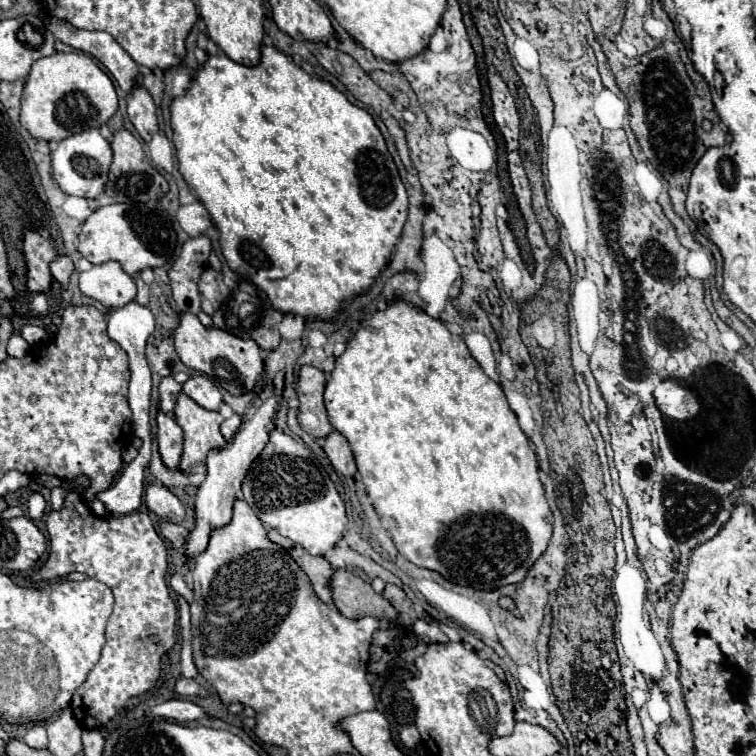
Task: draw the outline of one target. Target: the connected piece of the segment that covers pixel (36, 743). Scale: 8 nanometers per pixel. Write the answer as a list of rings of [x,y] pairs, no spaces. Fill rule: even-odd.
[[[35,723],[27,727],[27,735],[23,737],[23,741],[31,747],[31,749],[45,749],[47,747],[47,731],[43,725]]]

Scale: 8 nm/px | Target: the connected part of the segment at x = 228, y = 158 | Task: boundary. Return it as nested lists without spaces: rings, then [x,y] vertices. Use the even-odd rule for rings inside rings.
[[[275,47],[261,49],[261,61],[257,67],[239,65],[225,55],[209,57],[193,79],[187,95],[173,99],[171,127],[173,143],[177,147],[179,171],[187,185],[193,189],[193,193],[199,197],[199,201],[205,205],[205,209],[211,213],[215,227],[221,233],[221,249],[225,261],[239,277],[253,281],[261,291],[265,291],[273,309],[305,319],[335,321],[341,313],[345,299],[351,295],[365,293],[381,275],[389,255],[397,245],[397,237],[401,237],[403,223],[407,219],[407,191],[373,117],[367,111],[351,105],[347,97],[339,93],[329,81],[319,81],[311,77]]]

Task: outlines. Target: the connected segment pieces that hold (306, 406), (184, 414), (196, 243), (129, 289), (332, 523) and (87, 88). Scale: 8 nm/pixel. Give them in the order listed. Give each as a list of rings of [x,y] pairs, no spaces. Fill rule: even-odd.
[[[305,365],[305,367],[301,367],[299,381],[295,385],[297,397],[301,401],[299,417],[297,417],[299,425],[305,433],[309,433],[317,439],[327,437],[333,431],[327,411],[325,411],[325,403],[323,403],[325,383],[327,383],[327,377],[323,371],[319,371],[317,367]]]
[[[185,393],[179,395],[173,413],[185,433],[179,469],[185,473],[203,473],[207,453],[215,447],[225,445],[225,439],[219,431],[223,415],[217,411],[203,409]]]
[[[207,235],[193,237],[193,239],[185,241],[185,245],[181,249],[181,255],[177,257],[177,261],[169,269],[173,299],[175,299],[177,307],[181,309],[181,313],[193,313],[193,315],[197,315],[201,311],[201,297],[199,297],[199,291],[197,291],[197,281],[199,281],[201,273],[205,271],[205,267],[209,265],[207,263],[209,253],[211,253],[211,239]]]
[[[107,261],[81,273],[79,289],[83,295],[97,299],[99,303],[111,309],[127,305],[137,295],[133,277],[129,277],[117,261]]]
[[[273,429],[269,437],[269,443],[251,463],[243,479],[245,503],[263,525],[277,529],[283,537],[293,539],[311,555],[323,555],[341,539],[347,525],[343,499],[309,445],[303,441],[299,443],[277,429]]]
[[[81,51],[55,52],[33,63],[21,97],[21,125],[37,139],[61,141],[73,133],[101,127],[117,111],[117,93],[99,65]]]

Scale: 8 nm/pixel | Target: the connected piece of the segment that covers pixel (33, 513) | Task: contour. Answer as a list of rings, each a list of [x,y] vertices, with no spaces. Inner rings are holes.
[[[33,493],[29,497],[29,517],[31,519],[41,519],[45,515],[45,499],[41,493]]]

